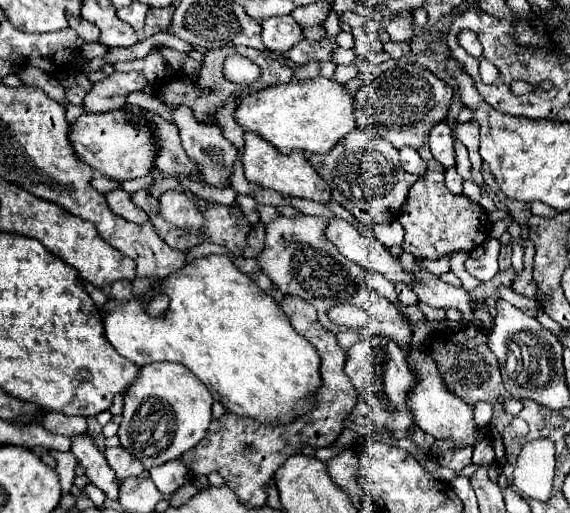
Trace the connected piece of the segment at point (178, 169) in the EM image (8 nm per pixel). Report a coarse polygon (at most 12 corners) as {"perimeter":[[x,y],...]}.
{"perimeter":[[145,114],[159,142],[157,168],[173,176],[201,174],[185,154],[175,124]]}

